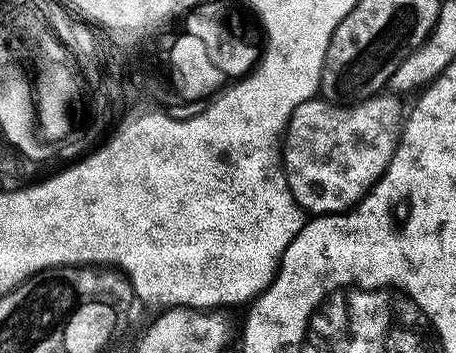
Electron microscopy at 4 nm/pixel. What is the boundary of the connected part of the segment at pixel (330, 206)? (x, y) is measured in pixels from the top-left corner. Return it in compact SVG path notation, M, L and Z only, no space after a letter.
M382 92L358 101L356 106L334 106L333 103L314 96L295 108L285 126L281 143L281 165L285 168L287 184L302 210L313 216L340 214L350 206L356 206L369 193L369 189L383 176L397 142L401 139L403 110L401 114L401 106L396 101L400 102L396 97Z

